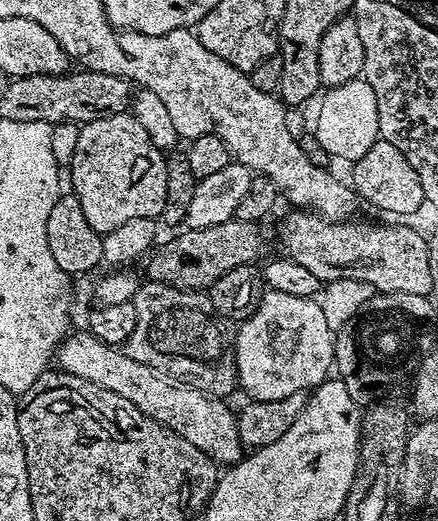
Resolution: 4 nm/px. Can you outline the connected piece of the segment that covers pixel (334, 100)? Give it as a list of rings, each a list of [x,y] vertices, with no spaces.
[[[357,79],[342,83],[342,87],[327,90],[319,101],[320,110],[316,113],[314,126],[318,141],[337,162],[351,163],[362,159],[362,155],[366,155],[366,151],[370,151],[370,147],[380,137],[378,99],[374,99],[374,87],[370,87],[366,80]]]

